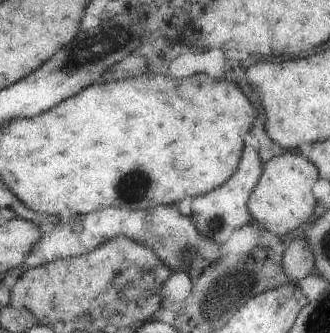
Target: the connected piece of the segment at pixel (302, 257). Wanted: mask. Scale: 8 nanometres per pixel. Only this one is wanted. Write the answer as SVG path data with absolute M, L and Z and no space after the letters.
M302 235L295 238L285 248L280 262L283 273L291 281L297 282L298 279L311 273L311 269L313 269L313 253L311 253L311 249L305 243Z

